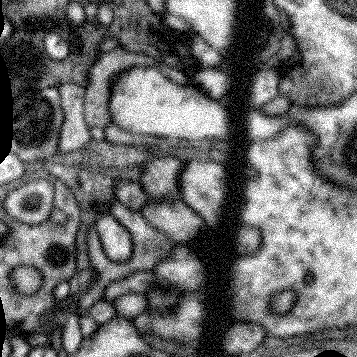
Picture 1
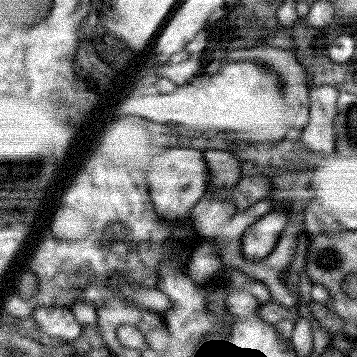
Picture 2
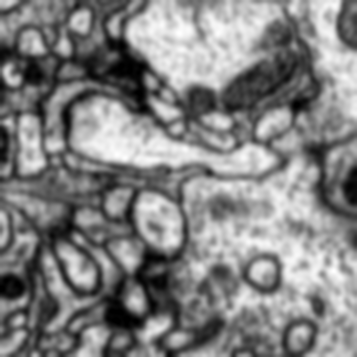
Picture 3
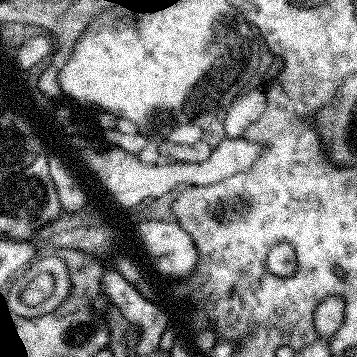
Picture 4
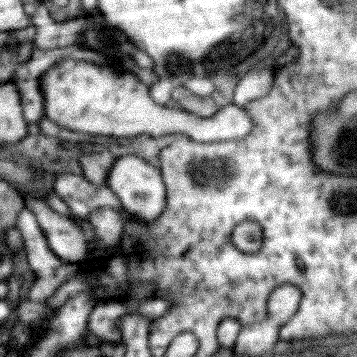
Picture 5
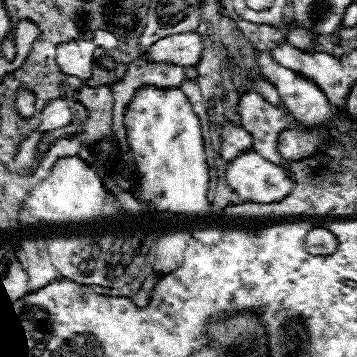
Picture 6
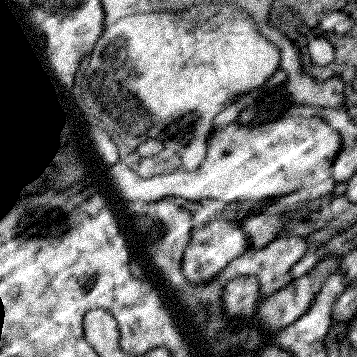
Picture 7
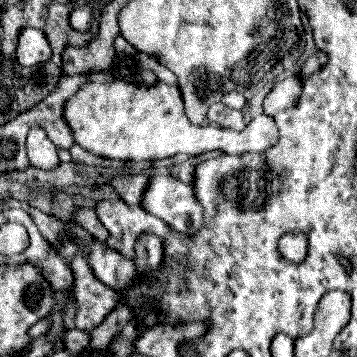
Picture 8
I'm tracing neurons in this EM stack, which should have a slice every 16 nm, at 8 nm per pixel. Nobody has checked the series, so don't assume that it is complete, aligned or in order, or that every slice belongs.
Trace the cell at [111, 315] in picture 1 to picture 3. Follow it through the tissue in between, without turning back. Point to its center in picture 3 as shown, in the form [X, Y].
[64, 342]

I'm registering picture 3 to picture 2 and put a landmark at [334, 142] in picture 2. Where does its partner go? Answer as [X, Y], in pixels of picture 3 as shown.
[17, 166]

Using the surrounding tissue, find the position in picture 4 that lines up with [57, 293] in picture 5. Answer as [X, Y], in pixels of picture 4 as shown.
[164, 339]

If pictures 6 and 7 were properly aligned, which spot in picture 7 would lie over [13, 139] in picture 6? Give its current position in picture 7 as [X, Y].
[305, 7]

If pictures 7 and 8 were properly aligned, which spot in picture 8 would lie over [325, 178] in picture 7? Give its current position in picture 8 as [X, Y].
[80, 146]

